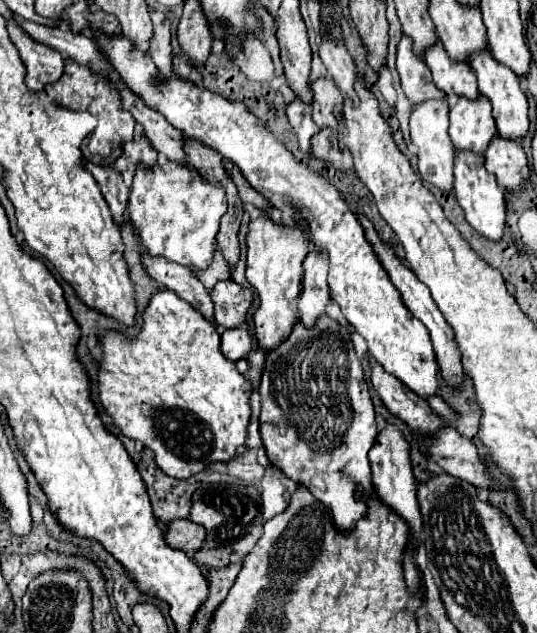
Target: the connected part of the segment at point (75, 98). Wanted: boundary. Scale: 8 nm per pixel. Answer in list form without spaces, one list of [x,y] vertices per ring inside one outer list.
[[[65,59],[65,71],[63,71],[61,79],[57,83],[46,85],[45,91],[55,95],[55,99],[59,99],[65,107],[77,109],[77,111],[91,111],[97,117],[97,127],[91,131],[89,143],[87,143],[87,149],[93,155],[101,155],[107,161],[119,141],[133,139],[135,119],[129,111],[125,111],[121,107],[119,91],[115,91],[115,87],[111,87],[107,77],[91,71],[91,67],[75,63],[75,59]]]

